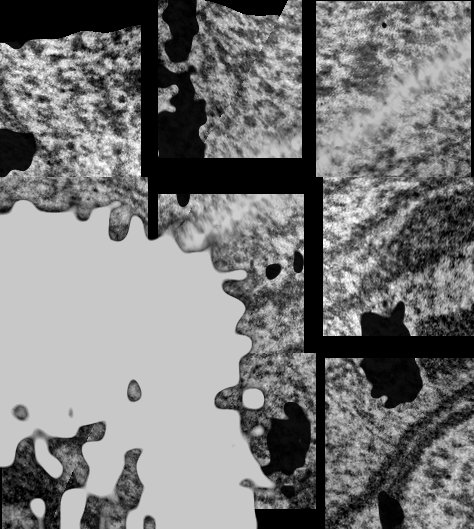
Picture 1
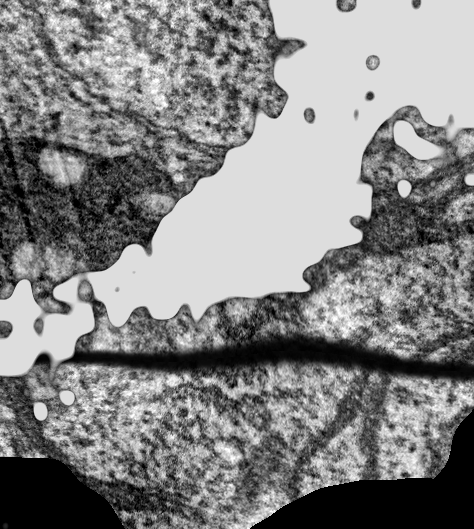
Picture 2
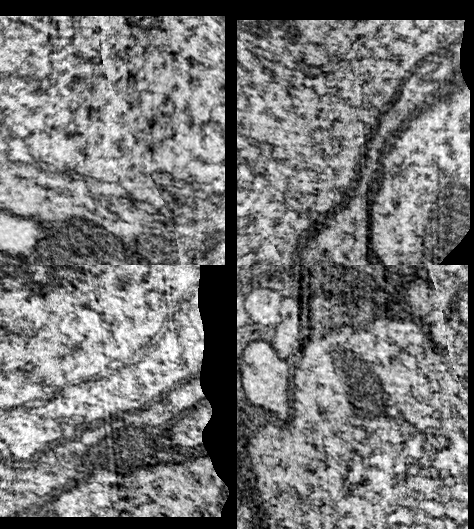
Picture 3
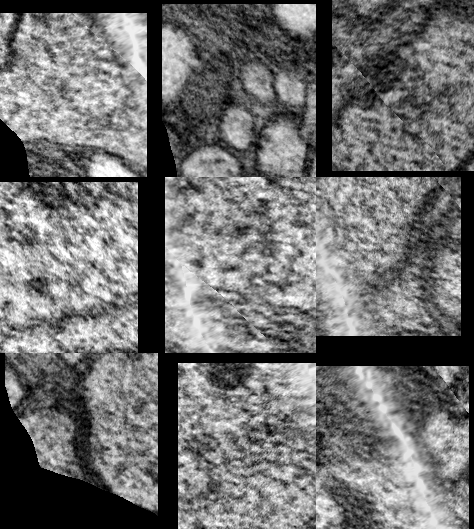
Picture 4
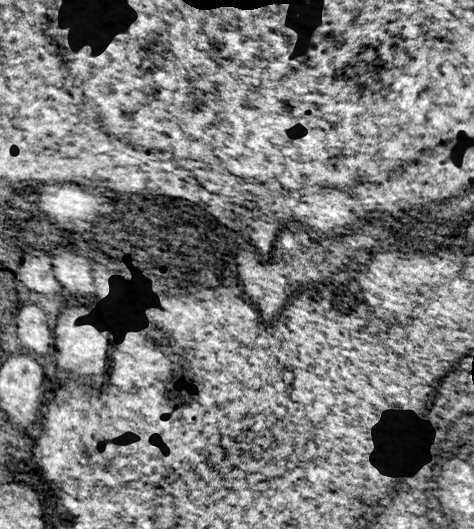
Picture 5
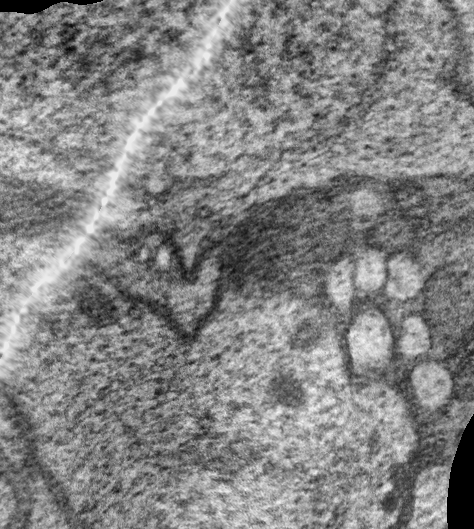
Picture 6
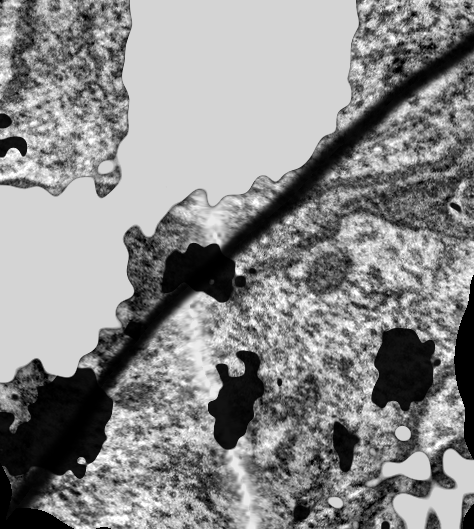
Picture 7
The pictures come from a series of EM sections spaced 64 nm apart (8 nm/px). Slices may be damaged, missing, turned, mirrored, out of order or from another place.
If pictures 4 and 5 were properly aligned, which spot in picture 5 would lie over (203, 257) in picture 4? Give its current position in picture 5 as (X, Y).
(170, 128)

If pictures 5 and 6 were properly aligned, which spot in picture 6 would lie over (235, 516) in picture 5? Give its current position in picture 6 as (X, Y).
(219, 506)

